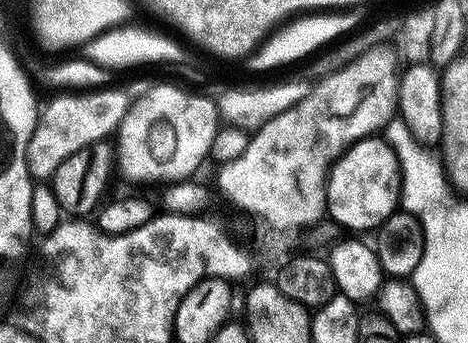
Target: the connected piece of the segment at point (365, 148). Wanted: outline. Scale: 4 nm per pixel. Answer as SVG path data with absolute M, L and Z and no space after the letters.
M370 136L354 142L332 166L329 180L325 183L327 214L342 231L376 231L399 206L401 176L397 157L382 137Z

